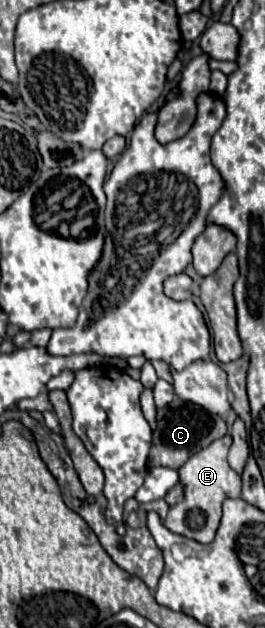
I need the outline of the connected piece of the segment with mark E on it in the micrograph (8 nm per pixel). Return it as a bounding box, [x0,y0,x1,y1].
[164,434,242,544]

